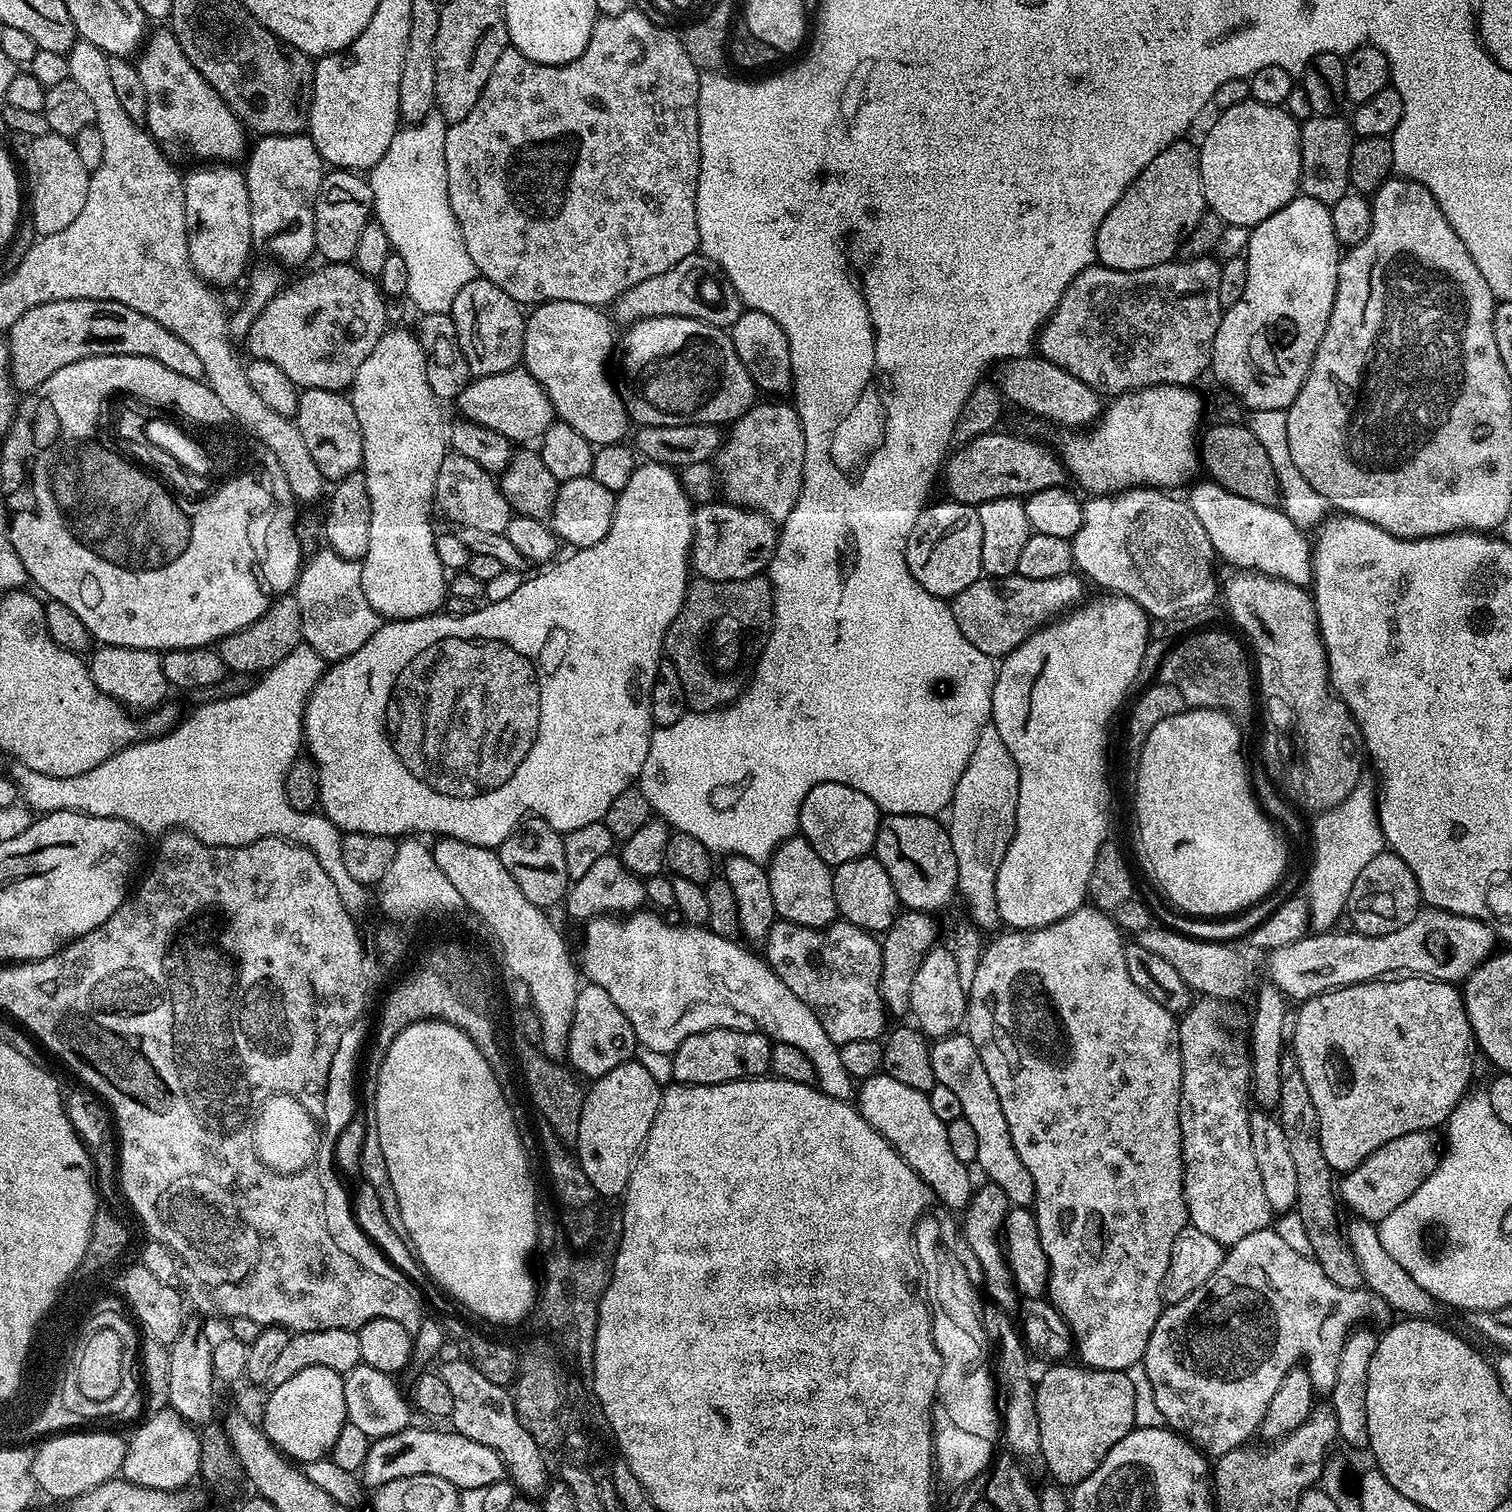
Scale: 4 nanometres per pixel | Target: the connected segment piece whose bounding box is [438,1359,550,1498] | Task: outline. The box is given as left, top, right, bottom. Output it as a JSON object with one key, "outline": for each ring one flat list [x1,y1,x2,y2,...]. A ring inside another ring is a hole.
{"outline":[[470,1360,446,1362,438,1368,442,1382,450,1386,454,1394,454,1410,450,1417,451,1427,482,1446,490,1446,502,1458,507,1475,525,1497,536,1498,543,1493,549,1483,548,1464,539,1442,522,1426,516,1416,516,1407,511,1391,502,1385,496,1385,480,1373],[544,1455,544,1456,543,1456]]}

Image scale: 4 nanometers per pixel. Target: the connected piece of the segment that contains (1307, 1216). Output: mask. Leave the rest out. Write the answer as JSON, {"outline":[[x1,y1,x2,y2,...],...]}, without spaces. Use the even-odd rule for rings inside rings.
{"outline":[[1286,1054,1282,1058,1280,1073,1282,1094,1278,1105,1278,1119,1290,1146,1290,1158,1294,1158,1294,1170,1298,1170,1298,1194,1294,1211,1301,1216,1306,1235,1310,1238,1313,1251,1311,1257,1322,1266,1326,1278,1343,1288,1359,1288,1364,1284,1364,1275,1360,1273,1358,1258,1348,1244,1342,1220,1340,1224,1340,1216,1336,1213,1338,1196,1334,1191,1334,1173,1326,1162,1326,1154,1322,1154,1318,1114,1314,1110,1310,1090,1306,1090,1306,1078,1302,1078,1302,1070,1295,1055]]}

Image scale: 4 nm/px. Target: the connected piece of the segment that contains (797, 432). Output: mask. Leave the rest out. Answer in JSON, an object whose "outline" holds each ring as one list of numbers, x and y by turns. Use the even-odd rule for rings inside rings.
{"outline":[[757,403,742,419,735,421,727,429,724,443,714,457,714,467,722,485,723,499,729,504,738,504,741,508,760,512,777,522,788,520,790,510,794,510,798,502,798,494,802,490,805,454,806,442,795,407,791,403]]}

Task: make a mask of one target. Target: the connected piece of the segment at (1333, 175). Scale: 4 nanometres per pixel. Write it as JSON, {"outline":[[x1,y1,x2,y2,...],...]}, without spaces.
{"outline":[[1343,115,1335,116,1310,116,1306,122,1303,121,1300,132,1300,187,1301,193,1312,197,1316,201,1331,206,1338,199,1345,196,1350,190,1349,166,1352,157,1352,147,1356,141,1355,133,1352,131,1351,123]]}

